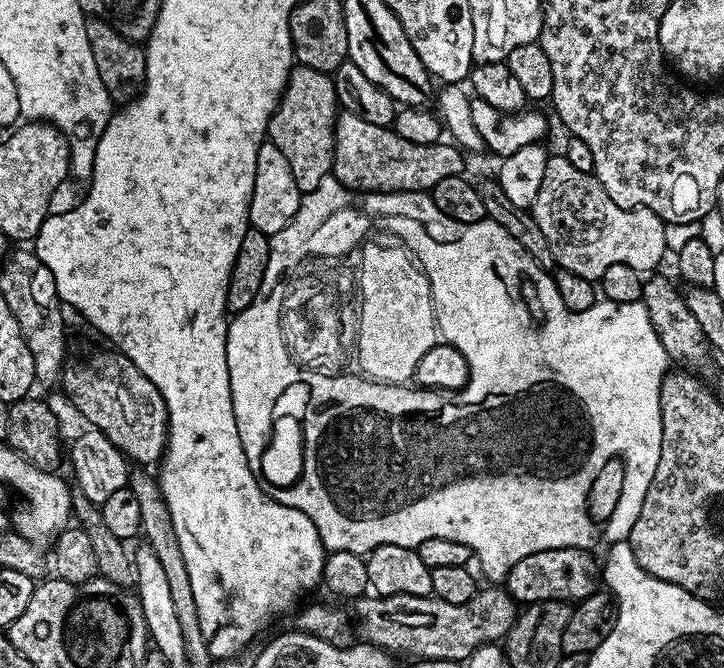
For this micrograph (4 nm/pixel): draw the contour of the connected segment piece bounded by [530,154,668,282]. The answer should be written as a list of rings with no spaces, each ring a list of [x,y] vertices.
[[[564,154],[549,155],[545,178],[542,179],[536,204],[530,213],[537,220],[539,229],[546,234],[546,239],[553,251],[555,263],[565,272],[573,272],[593,282],[599,281],[606,270],[615,264],[625,264],[641,274],[651,273],[660,264],[660,259],[668,252],[665,221],[648,208],[623,208],[618,206],[606,194],[606,190],[598,182],[593,173],[583,173],[572,166]]]

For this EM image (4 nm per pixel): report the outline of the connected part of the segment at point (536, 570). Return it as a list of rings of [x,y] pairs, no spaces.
[[[582,548],[538,550],[538,554],[529,554],[513,566],[506,581],[506,591],[520,606],[543,600],[582,601],[598,590],[598,560],[592,555],[591,551]]]

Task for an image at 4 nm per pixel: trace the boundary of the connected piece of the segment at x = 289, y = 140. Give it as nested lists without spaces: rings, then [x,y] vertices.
[[[305,64],[293,67],[280,96],[280,104],[268,123],[267,139],[282,150],[301,194],[314,191],[322,178],[332,175],[337,115],[336,91],[331,75]]]

